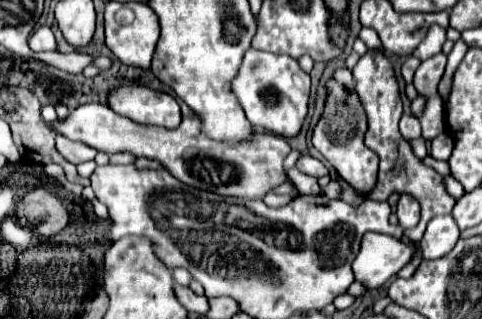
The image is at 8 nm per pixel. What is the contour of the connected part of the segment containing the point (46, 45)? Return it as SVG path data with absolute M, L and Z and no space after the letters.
M39 27L37 31L31 33L31 37L27 39L29 43L29 49L39 53L39 51L55 51L57 45L55 45L55 37L53 37L53 31L51 27Z

